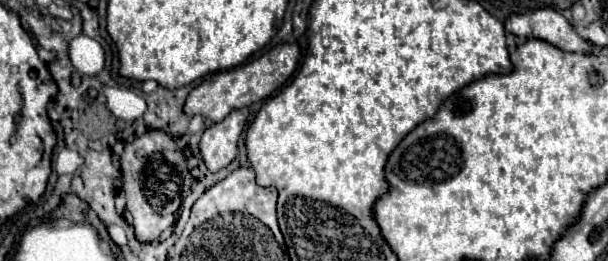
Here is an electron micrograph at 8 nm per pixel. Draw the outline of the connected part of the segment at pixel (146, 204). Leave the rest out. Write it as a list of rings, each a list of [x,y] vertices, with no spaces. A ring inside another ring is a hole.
[[[147,131],[125,145],[121,155],[121,173],[127,211],[133,215],[137,241],[157,241],[163,231],[175,225],[175,213],[191,189],[193,175],[183,159],[183,153],[175,151],[173,139],[167,133]]]

